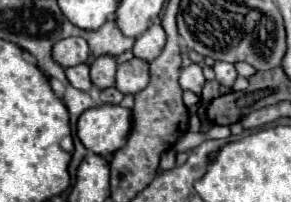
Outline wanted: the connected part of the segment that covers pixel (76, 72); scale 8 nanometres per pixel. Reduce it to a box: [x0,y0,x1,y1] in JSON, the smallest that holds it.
[66,64,92,92]

